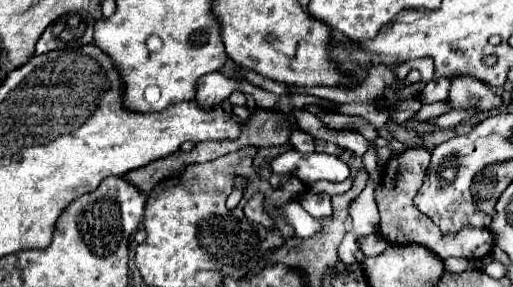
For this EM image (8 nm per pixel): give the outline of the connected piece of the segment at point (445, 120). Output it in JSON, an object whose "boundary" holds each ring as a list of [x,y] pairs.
{"boundary":[[[447,111],[447,113],[439,115],[439,117],[431,117],[427,123],[429,123],[429,125],[437,125],[437,127],[441,127],[441,129],[453,129],[455,125],[459,125],[459,123],[465,121],[465,119],[471,119],[471,113]]]}

